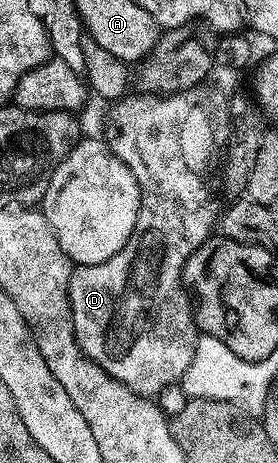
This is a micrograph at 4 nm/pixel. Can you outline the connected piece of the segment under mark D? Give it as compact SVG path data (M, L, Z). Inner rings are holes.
M138 91L135 97L127 95L109 106L110 114L106 117L104 140L114 157L123 161L130 168L138 184L140 207L138 208L136 227L132 227L132 235L128 239L128 243L124 243L124 247L120 247L120 251L116 251L116 255L112 255L112 259L104 259L104 263L96 263L95 265L79 265L71 268L70 282L66 287L67 297L70 300L70 318L74 324L74 342L77 343L81 356L92 364L100 366L113 381L118 381L124 388L137 393L143 399L153 398L155 396L153 393L159 392L158 394L161 394L166 391L161 391L161 389L166 389L169 385L177 386L181 382L182 376L188 371L188 363L192 363L192 355L196 351L200 330L194 324L194 309L191 298L188 296L188 290L182 280L182 272L190 256L203 243L210 240L220 221L214 216L214 209L198 209L198 157L194 157L194 153L198 153L198 149L194 149L194 145L190 145L190 113L186 113L186 109L182 109L182 105L186 105L186 97L176 97L173 93L166 95L170 101L154 101L157 93ZM166 105L174 105L174 113L170 113L170 109L166 109Z

